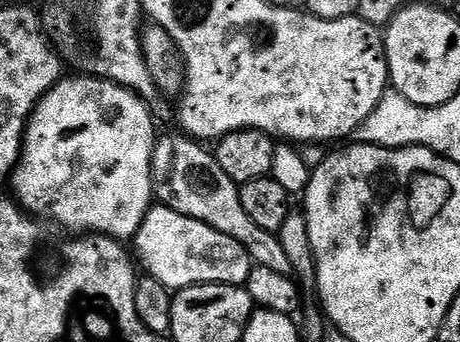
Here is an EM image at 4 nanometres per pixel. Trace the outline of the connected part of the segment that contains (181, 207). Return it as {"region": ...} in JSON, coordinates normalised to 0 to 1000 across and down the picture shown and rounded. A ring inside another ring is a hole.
{"region":[[[385,392],[343,401],[333,433],[333,561],[339,588],[398,632],[415,632],[415,643],[433,643],[467,667],[467,678],[485,678],[485,690],[502,690],[502,702],[520,702],[557,775],[585,784],[589,795],[635,804],[633,760],[624,760],[624,734],[615,728],[609,693],[596,675],[563,667],[563,655],[528,620],[517,535],[507,532],[485,491],[476,491],[470,447],[461,436],[443,439],[435,412]]]}

